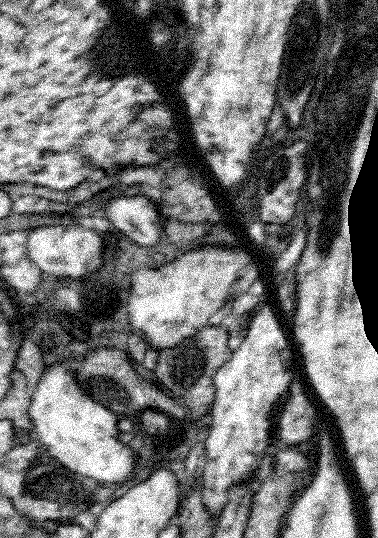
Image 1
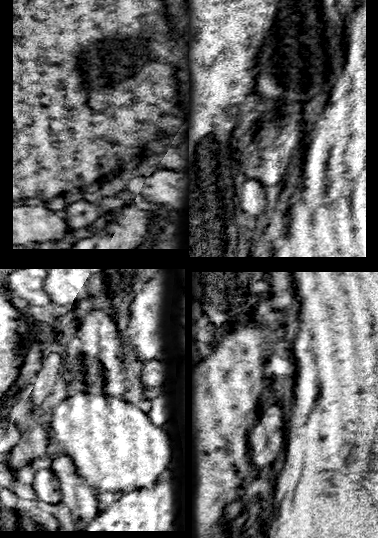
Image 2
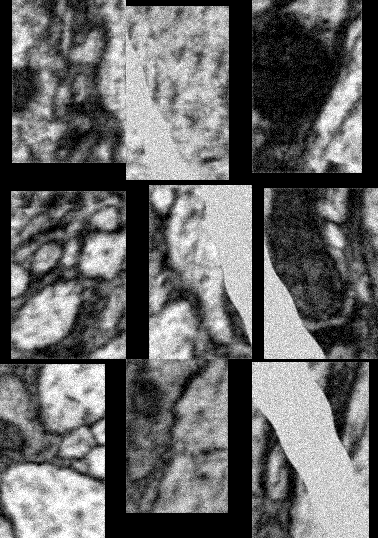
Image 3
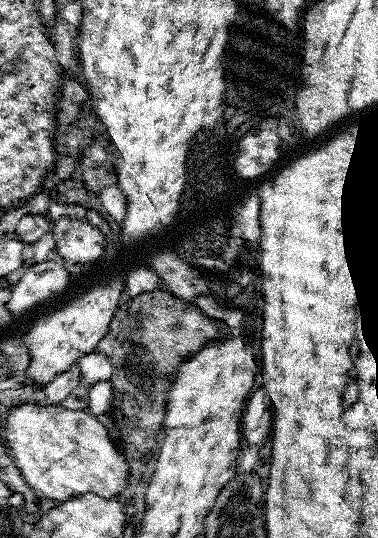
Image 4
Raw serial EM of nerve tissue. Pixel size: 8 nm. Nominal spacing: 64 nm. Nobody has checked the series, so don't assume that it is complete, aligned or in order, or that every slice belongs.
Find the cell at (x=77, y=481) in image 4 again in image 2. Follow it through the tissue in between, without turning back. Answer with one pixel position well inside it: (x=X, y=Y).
(x=118, y=449)

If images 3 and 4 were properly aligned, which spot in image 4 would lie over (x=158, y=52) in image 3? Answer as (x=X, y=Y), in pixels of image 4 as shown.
(x=155, y=13)

